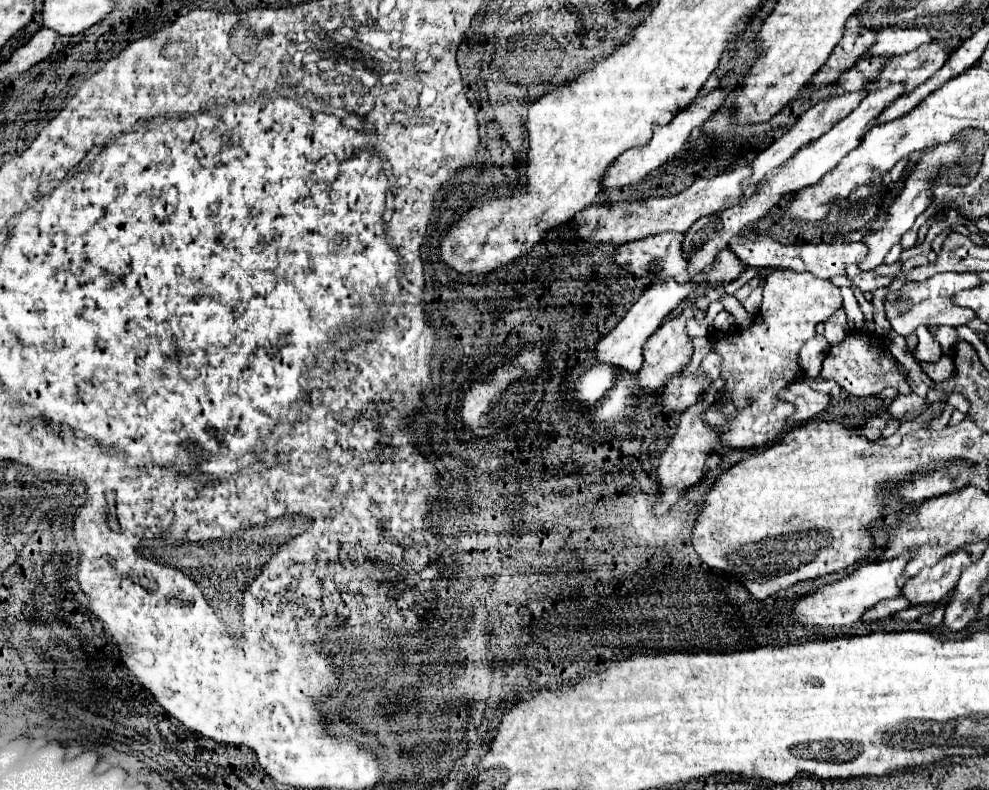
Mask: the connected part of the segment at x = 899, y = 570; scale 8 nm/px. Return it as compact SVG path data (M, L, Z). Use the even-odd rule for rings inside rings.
M900 554L892 560L880 560L870 562L858 570L854 570L850 576L828 584L816 592L812 592L806 598L800 598L794 606L794 616L798 622L804 624L828 624L828 626L850 626L862 618L866 610L876 606L880 600L898 598L902 596L902 588L898 588L896 580L904 574L908 558L912 554Z

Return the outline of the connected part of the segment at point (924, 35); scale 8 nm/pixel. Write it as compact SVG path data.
M884 28L878 32L878 38L872 46L874 56L896 56L910 52L918 44L934 40L928 36L928 30L924 28Z

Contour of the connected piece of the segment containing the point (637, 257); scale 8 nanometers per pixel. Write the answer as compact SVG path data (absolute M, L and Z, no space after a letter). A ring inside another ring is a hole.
M664 232L644 240L622 244L614 250L614 262L634 276L654 276L656 282L676 278L676 282L688 282L686 258L682 258L682 234Z

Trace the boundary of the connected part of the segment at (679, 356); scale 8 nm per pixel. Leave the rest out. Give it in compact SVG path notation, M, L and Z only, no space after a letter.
M680 312L678 316L666 320L652 336L650 340L646 342L644 346L644 364L638 372L638 386L652 392L660 386L664 386L674 374L678 374L680 370L684 370L684 366L688 366L690 358L692 358L692 336L688 334L688 328L686 328L686 322L690 320L690 314L686 312Z

